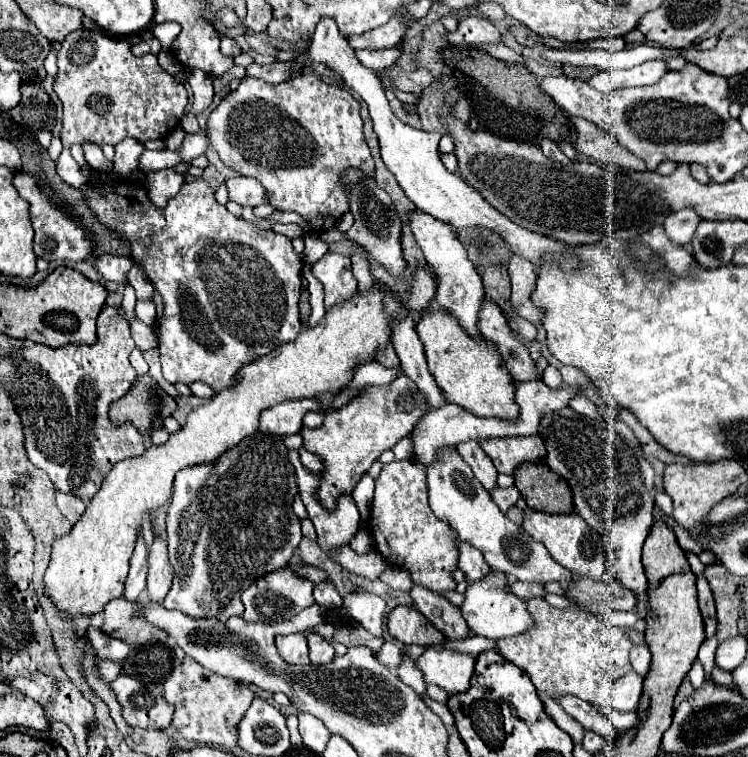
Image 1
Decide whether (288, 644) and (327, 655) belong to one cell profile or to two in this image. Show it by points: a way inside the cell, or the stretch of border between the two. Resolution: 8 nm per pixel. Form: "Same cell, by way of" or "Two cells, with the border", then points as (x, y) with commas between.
Two cells, with the border (305, 633), (309, 647), (309, 658), (311, 664)

